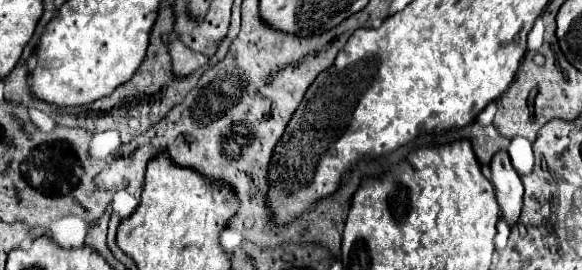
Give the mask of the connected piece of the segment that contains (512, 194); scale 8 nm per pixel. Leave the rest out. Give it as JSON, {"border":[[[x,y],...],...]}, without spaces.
{"border":[[[499,152],[491,160],[491,182],[497,192],[497,202],[501,206],[503,216],[509,224],[515,224],[521,212],[521,200],[523,200],[523,184],[517,174],[517,170],[511,164],[511,158],[507,152]]]}

